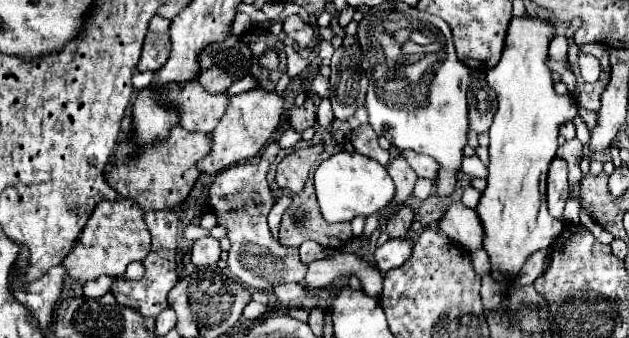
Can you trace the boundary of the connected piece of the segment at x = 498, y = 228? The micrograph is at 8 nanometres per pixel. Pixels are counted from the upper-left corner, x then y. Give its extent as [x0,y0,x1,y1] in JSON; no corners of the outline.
[476,17,576,281]

